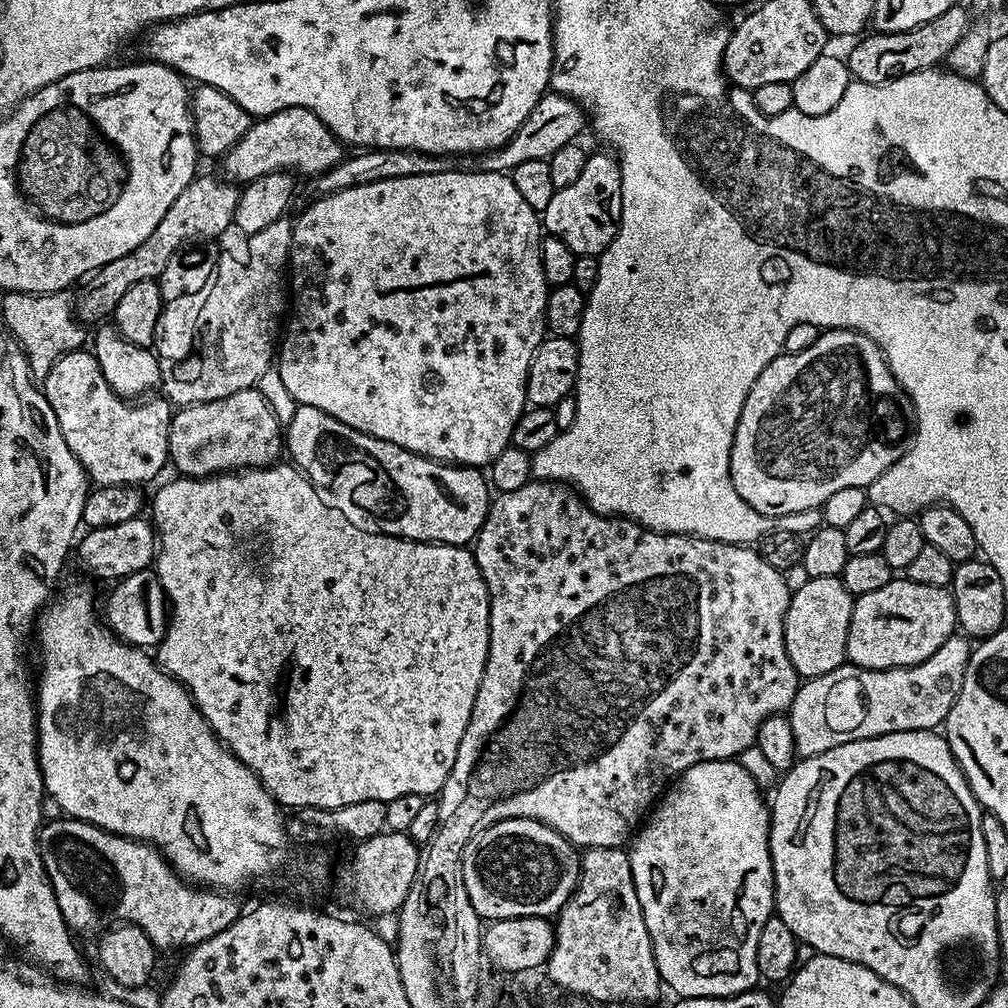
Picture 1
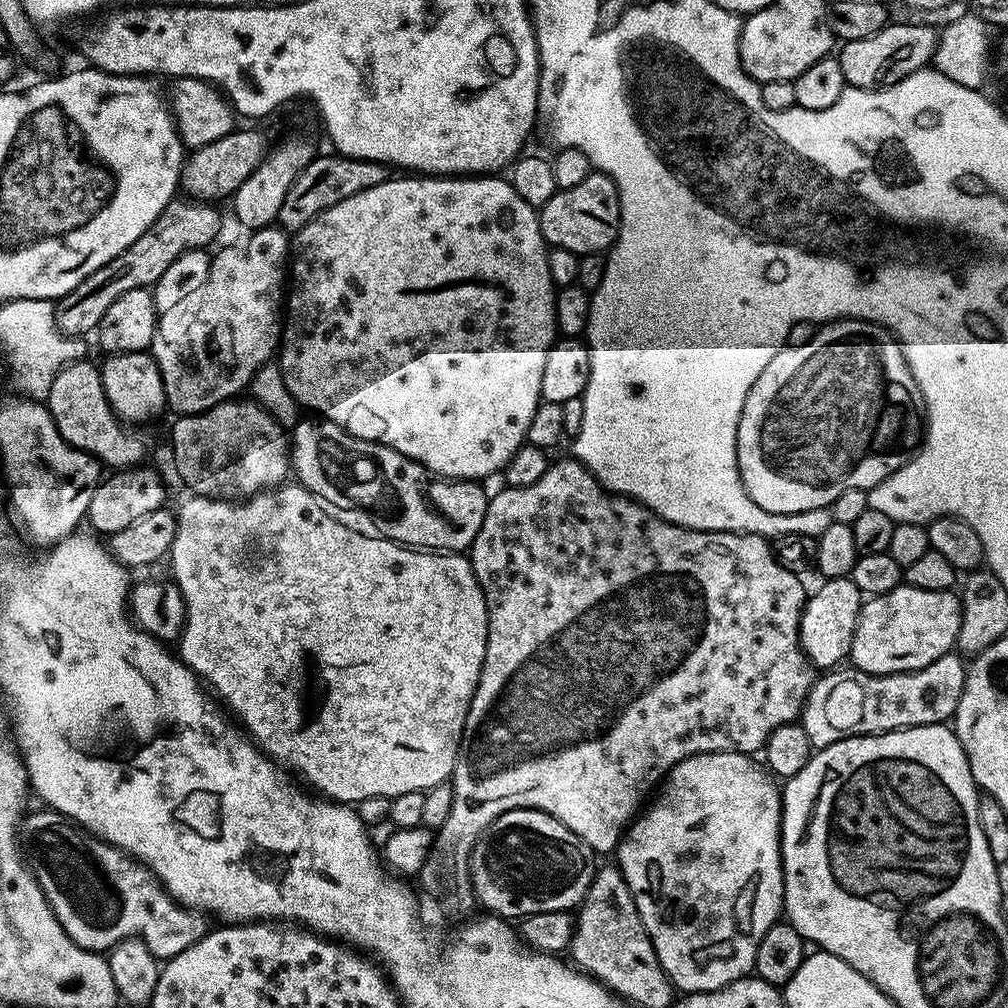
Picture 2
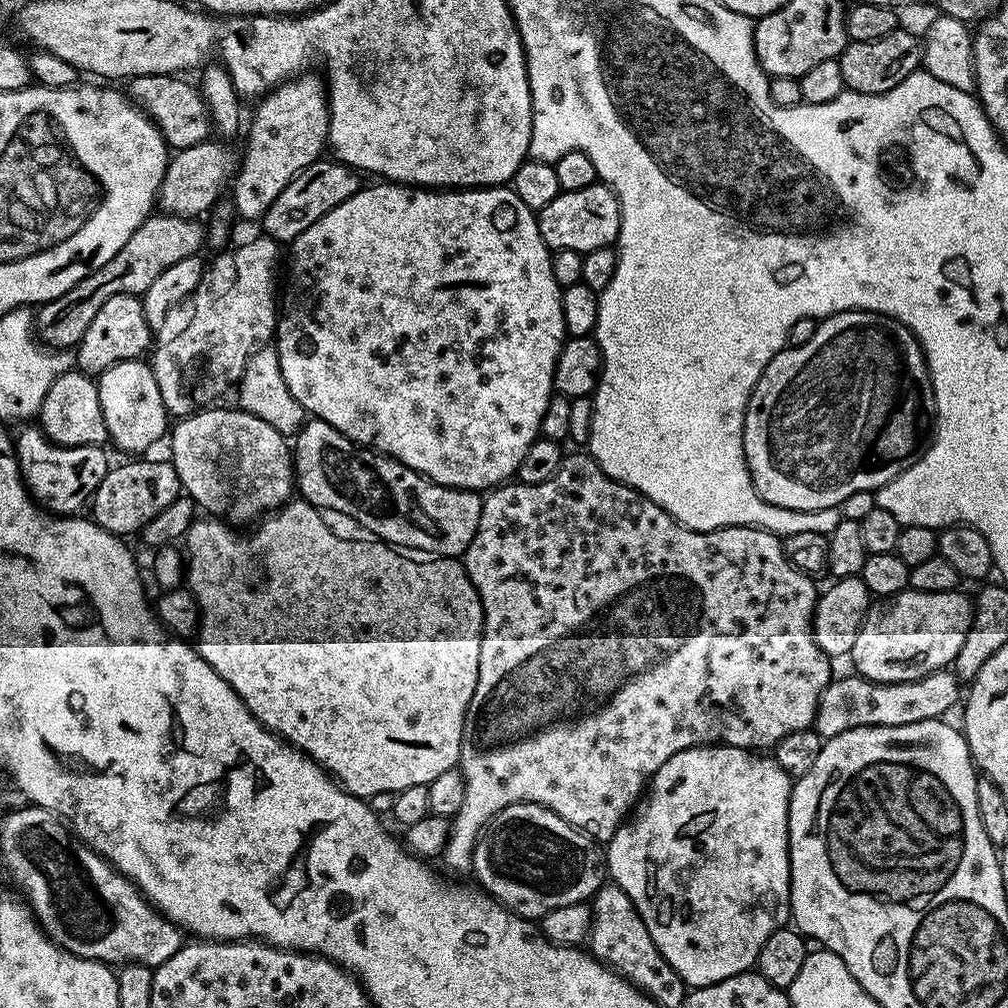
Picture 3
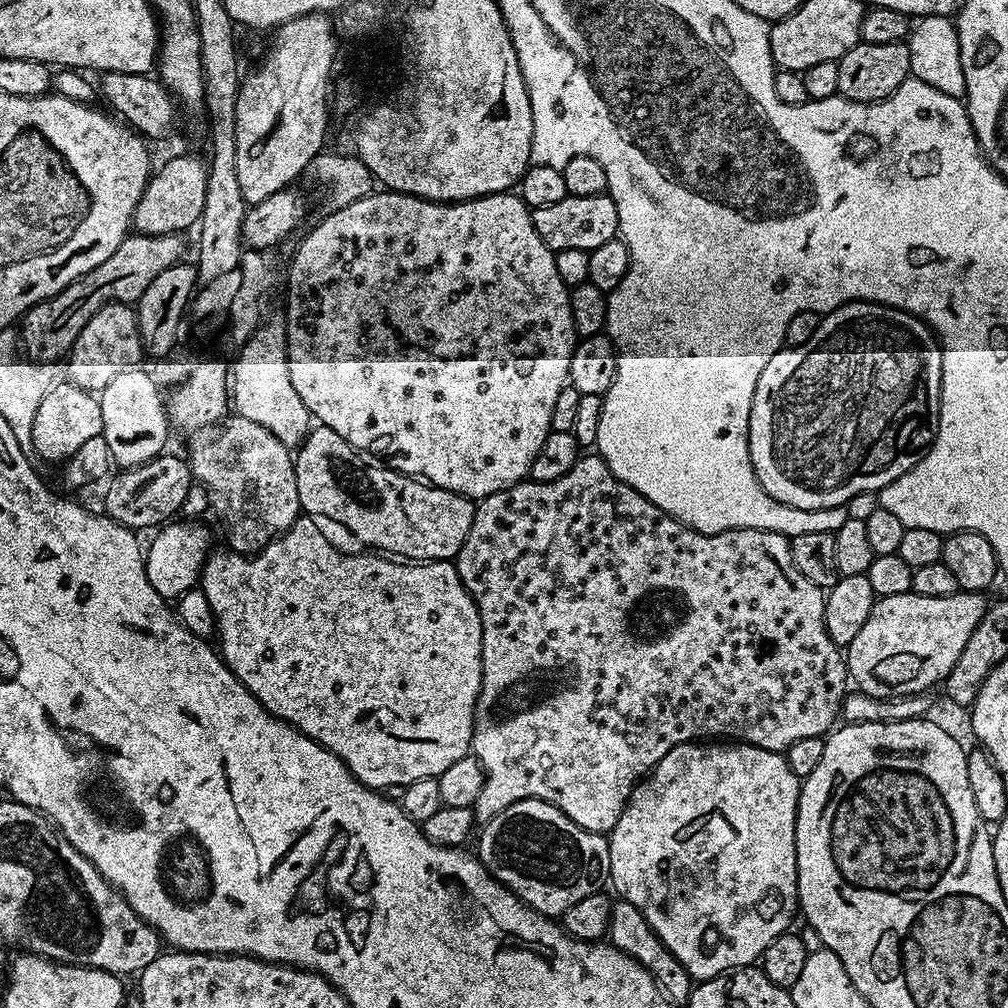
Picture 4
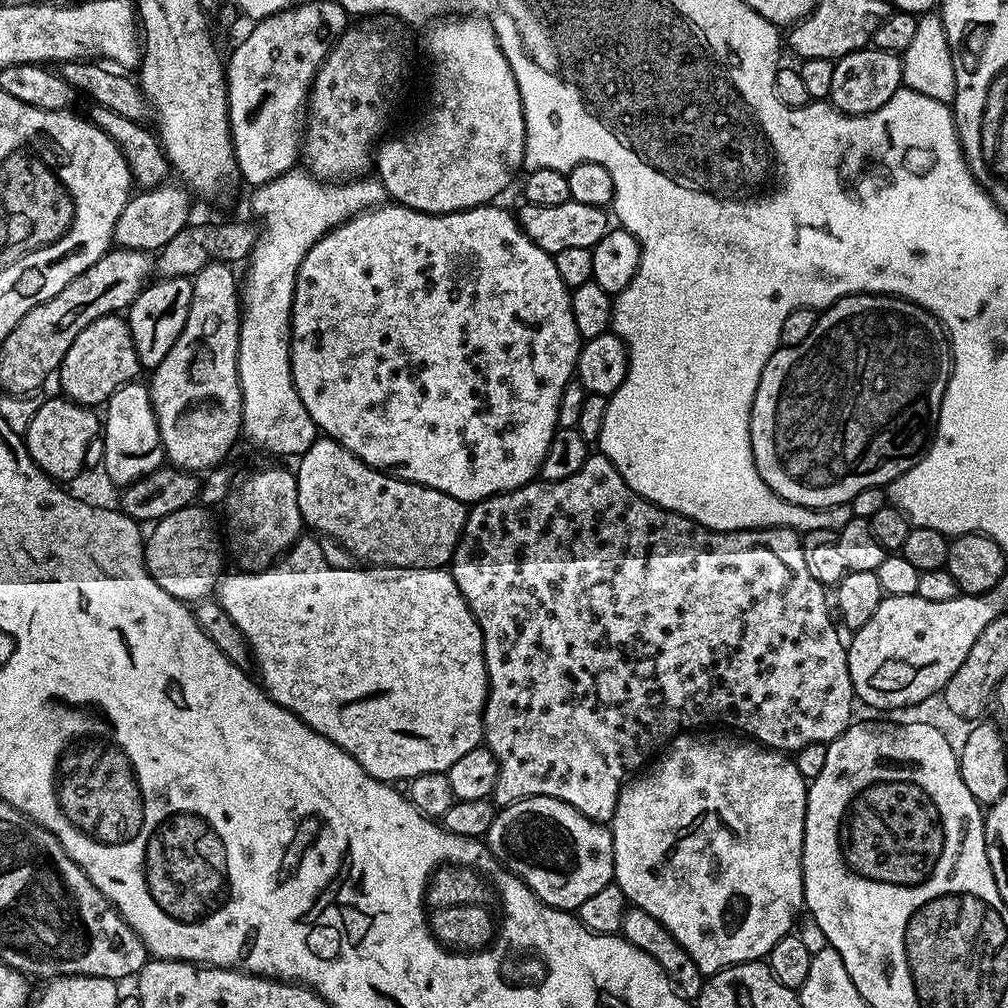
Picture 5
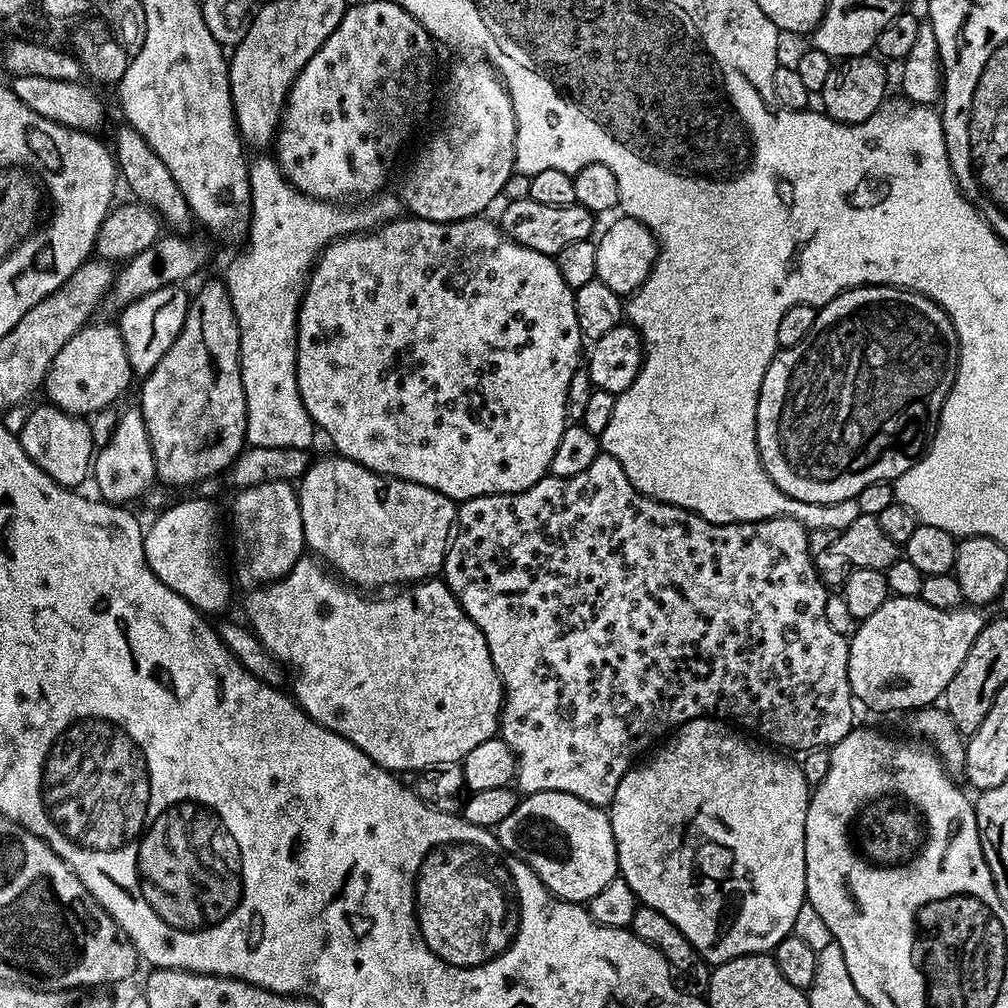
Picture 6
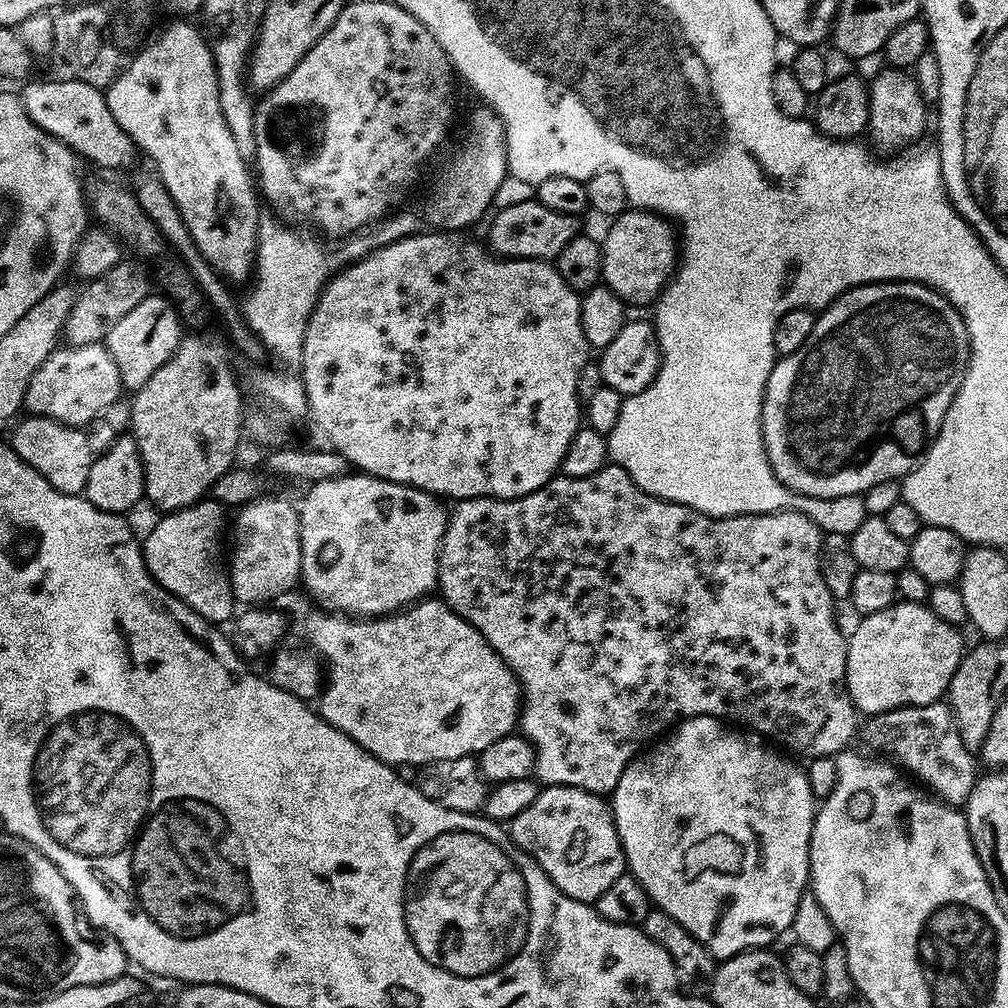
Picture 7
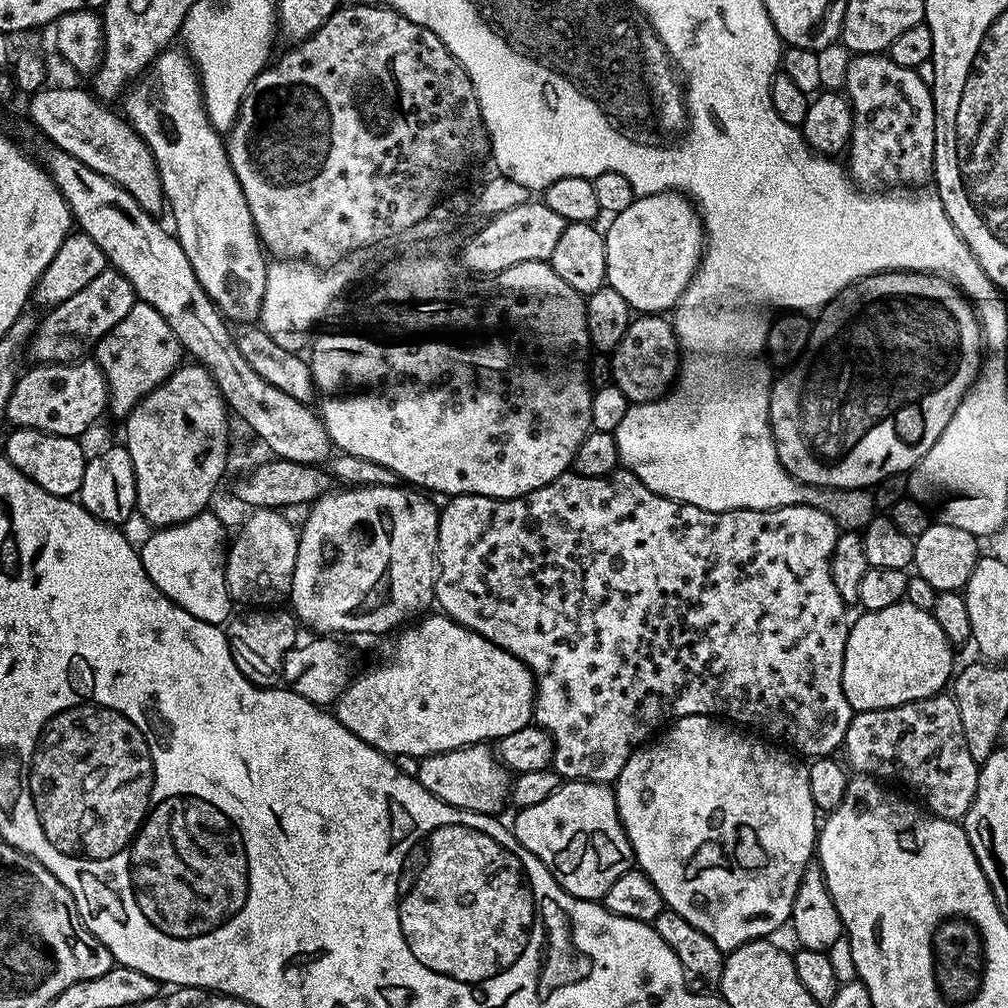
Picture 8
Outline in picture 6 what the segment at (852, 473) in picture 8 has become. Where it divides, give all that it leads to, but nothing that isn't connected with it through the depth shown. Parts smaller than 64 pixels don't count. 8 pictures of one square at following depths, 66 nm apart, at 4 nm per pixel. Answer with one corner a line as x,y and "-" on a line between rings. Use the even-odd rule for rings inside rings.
887,286
849,288
847,292
841,292
817,311
810,334
806,334
798,346
777,351
768,363
762,378
760,396
756,399
756,445
766,474
774,486
778,486
778,490
807,504
837,504
843,500
855,500
865,486
870,486
870,482
896,481
924,455
940,420
942,406
950,394
952,383
956,381
956,369
959,367
960,343
952,320
930,298
917,292
907,292
905,288

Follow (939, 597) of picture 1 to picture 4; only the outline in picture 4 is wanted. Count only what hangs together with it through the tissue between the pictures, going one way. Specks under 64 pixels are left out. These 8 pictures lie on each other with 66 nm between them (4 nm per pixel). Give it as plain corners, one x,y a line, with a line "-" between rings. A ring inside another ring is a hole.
963,590
950,594
950,598
922,598
914,591
879,597
870,610
870,618
866,618
866,626
846,646
851,683
879,700
918,696
935,684
937,687
958,662
958,654
970,642
974,626
982,622
989,605
984,598
984,592

